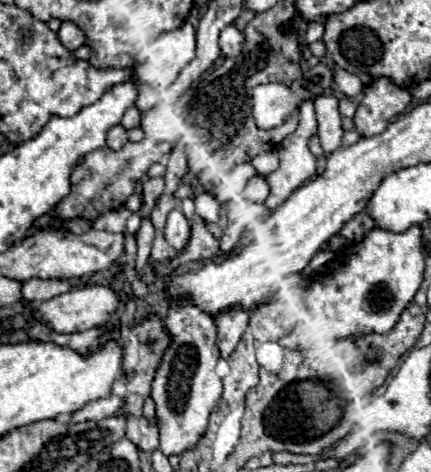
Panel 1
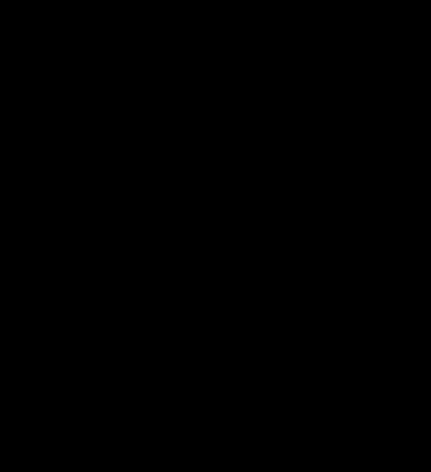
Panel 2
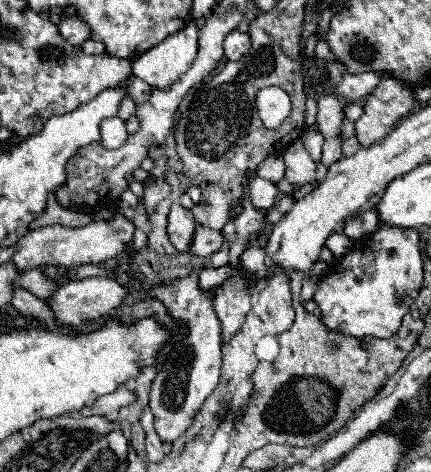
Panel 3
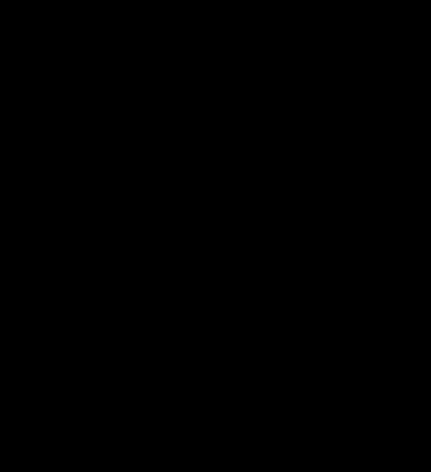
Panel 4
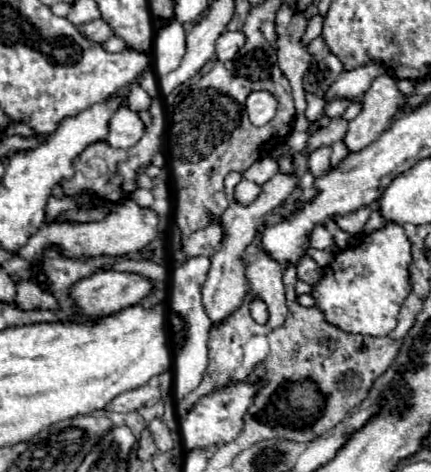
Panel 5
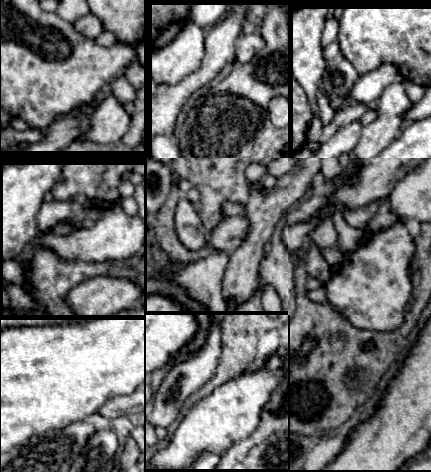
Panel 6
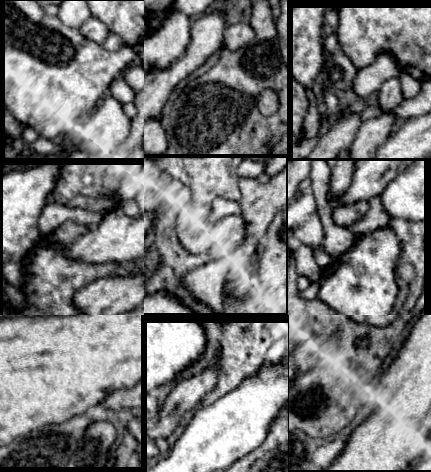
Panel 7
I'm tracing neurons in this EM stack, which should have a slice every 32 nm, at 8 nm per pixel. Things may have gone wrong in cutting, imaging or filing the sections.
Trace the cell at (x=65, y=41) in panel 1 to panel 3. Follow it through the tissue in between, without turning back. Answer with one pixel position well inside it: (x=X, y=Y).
(x=76, y=32)

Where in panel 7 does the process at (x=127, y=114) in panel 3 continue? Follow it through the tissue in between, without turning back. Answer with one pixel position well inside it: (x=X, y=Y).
(x=122, y=92)

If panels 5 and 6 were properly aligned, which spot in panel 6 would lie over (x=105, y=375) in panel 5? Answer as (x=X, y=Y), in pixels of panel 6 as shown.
(x=93, y=380)

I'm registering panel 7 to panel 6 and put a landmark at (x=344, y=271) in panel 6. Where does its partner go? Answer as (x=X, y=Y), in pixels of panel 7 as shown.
(x=333, y=273)

